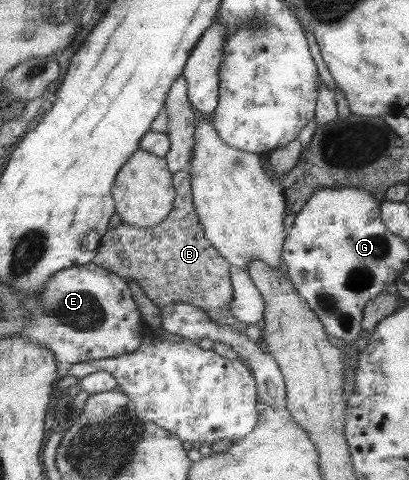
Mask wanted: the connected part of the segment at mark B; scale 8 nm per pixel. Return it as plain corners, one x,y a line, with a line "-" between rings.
190,170
173,173
173,184
177,191
174,209
161,224
149,228
139,228
122,221
119,226
110,228
104,234
93,262
114,272
125,281
136,282
158,308
165,308
178,302
187,303
202,308
214,321
234,326
244,332
246,323
238,321
229,310
229,303
232,301
232,293
234,293
232,281
230,281
231,263
206,237
205,227
201,225
201,219
198,217
193,202

